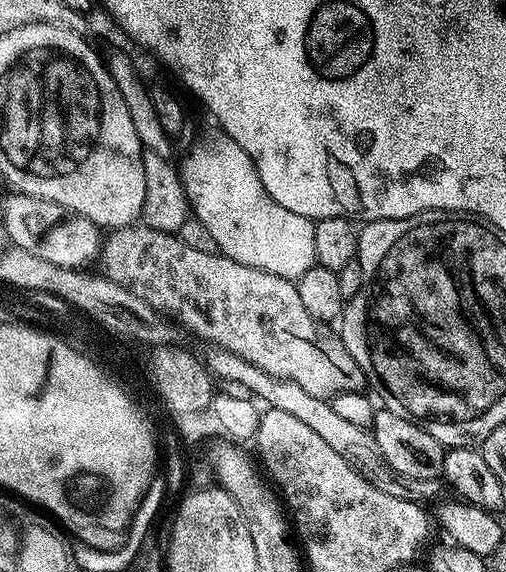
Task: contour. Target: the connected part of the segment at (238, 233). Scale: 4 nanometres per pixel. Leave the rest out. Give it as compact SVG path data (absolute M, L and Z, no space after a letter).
M215 130L207 136L200 137L191 146L186 161L180 164L180 175L192 216L204 224L205 229L214 239L215 249L221 255L295 282L314 267L316 263L315 221L304 218L300 214L292 214L292 210L284 210L280 202L273 200L268 190L264 190L264 182L260 182L260 174L252 158L248 158L246 151L231 136L227 136L221 130Z

